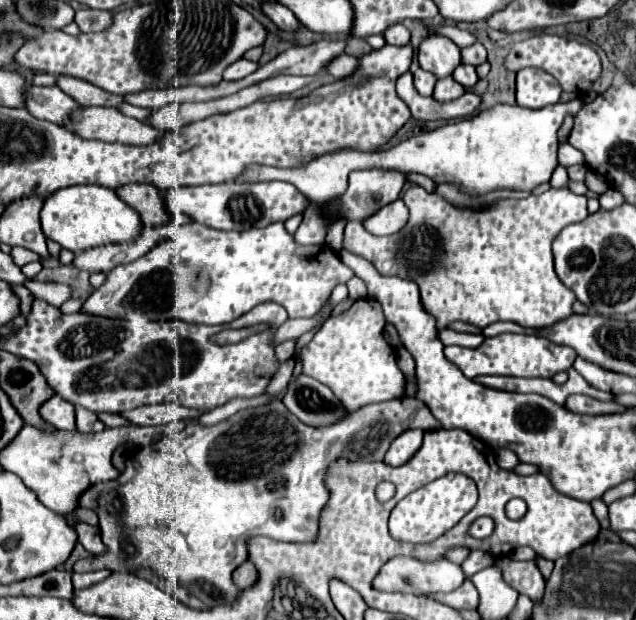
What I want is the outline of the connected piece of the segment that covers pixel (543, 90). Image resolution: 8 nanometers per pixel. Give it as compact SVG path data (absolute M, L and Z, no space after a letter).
M539 68L517 72L517 104L523 108L543 108L559 102L561 86Z

